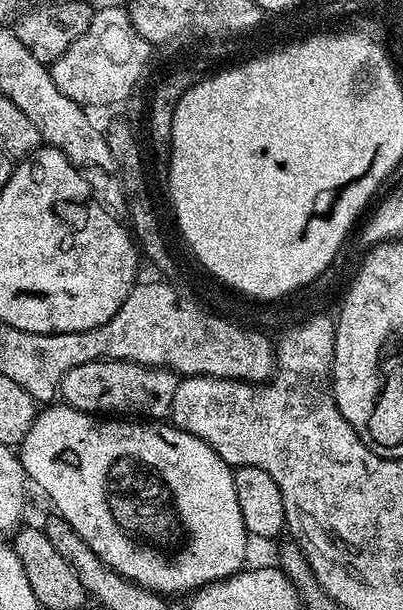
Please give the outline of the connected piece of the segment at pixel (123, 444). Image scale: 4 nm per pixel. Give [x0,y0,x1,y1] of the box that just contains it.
[17,402,249,594]

